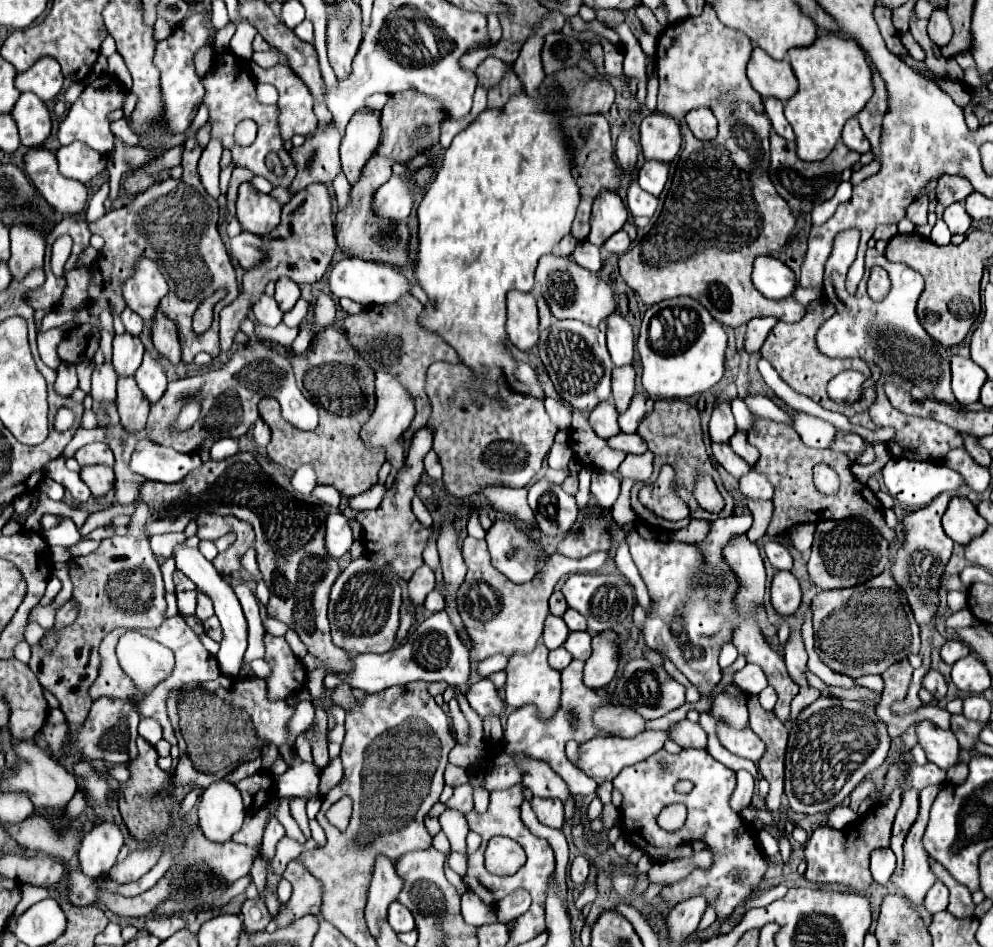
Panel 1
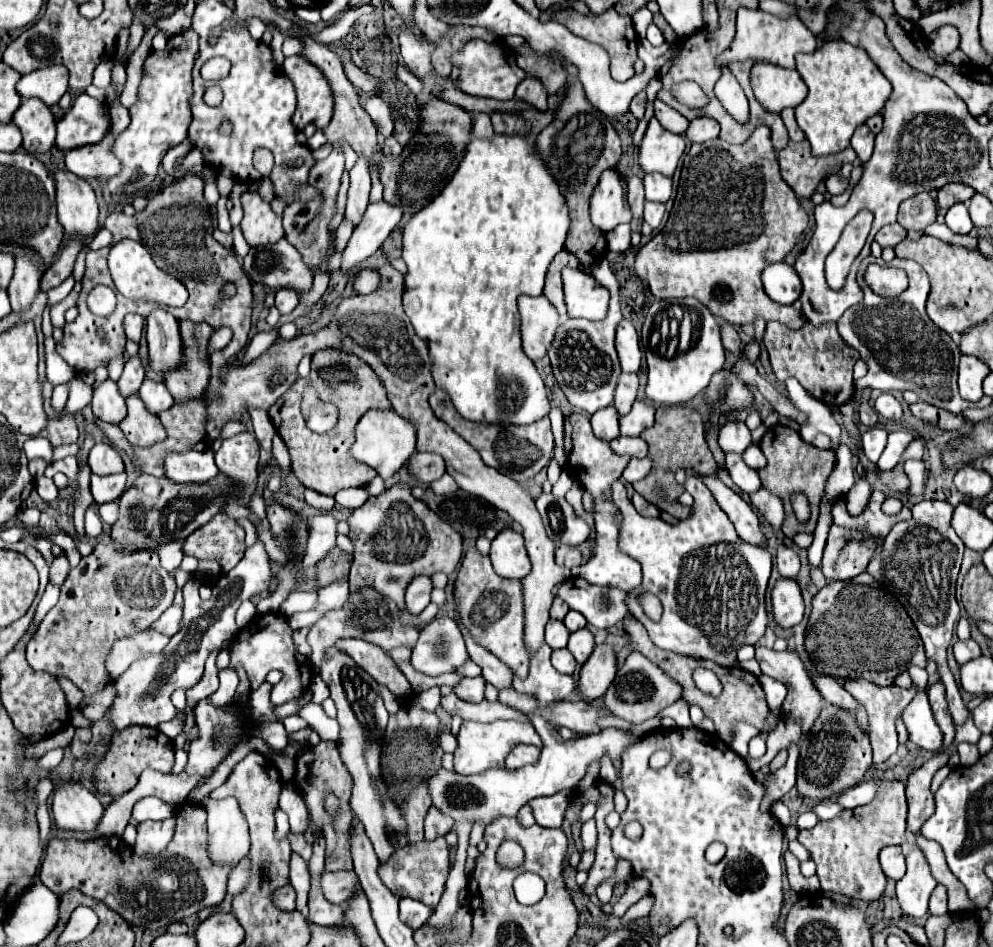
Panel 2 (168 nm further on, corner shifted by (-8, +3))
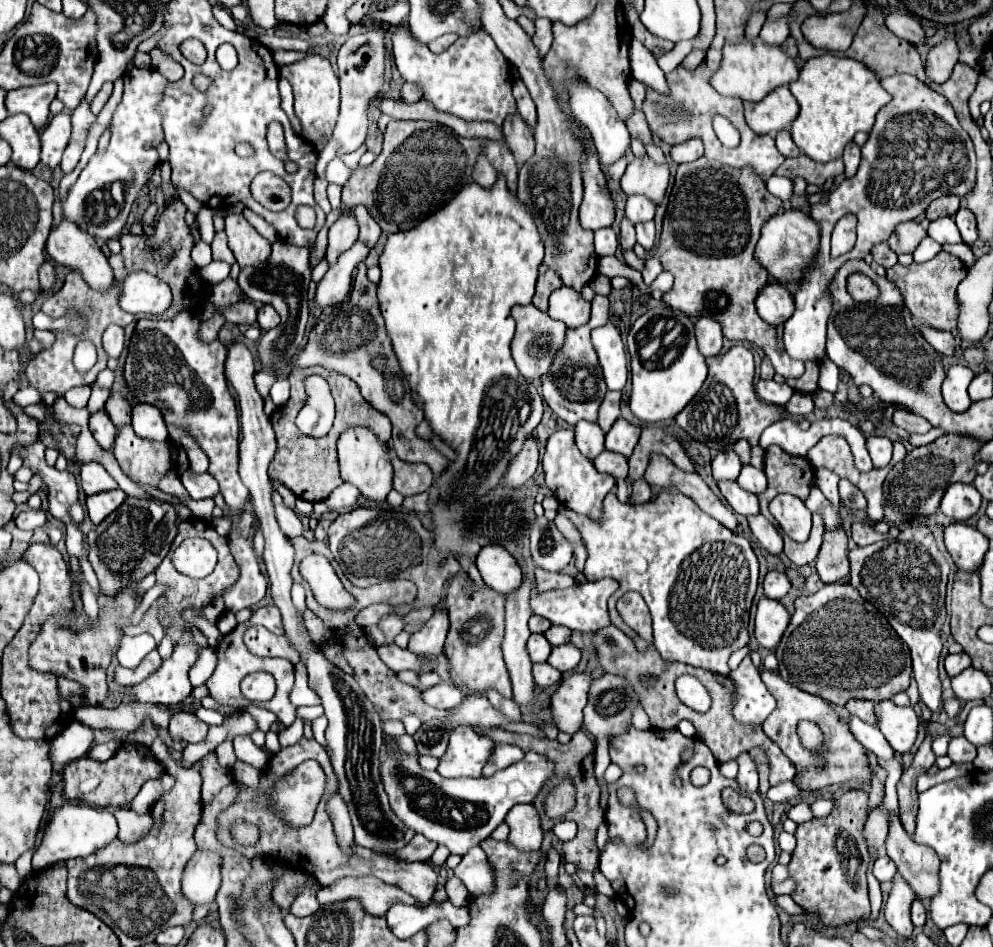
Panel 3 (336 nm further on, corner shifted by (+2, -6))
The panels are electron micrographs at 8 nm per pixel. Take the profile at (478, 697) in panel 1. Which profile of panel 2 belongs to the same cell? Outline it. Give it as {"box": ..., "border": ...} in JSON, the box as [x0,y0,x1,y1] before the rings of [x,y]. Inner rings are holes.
{"box":[452,677,484,703],"border":[[[464,677],[460,683],[452,689],[462,701],[468,703],[480,703],[484,699],[484,679],[482,677]]]}

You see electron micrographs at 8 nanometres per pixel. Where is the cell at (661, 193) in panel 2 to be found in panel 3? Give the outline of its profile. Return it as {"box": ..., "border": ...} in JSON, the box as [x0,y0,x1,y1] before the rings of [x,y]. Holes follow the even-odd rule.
{"box":[626,196,656,224],"border":[[[630,196],[626,202],[626,216],[630,218],[632,224],[638,222],[648,222],[652,220],[656,214],[656,204],[648,202],[648,198],[644,196]]]}

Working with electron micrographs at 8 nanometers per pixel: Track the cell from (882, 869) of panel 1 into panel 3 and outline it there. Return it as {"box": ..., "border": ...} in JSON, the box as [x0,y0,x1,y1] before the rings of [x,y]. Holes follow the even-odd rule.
{"box":[872,856,896,882],"border":[[[878,856],[876,862],[874,862],[872,872],[878,878],[878,882],[890,882],[896,874],[896,864],[888,856]]]}

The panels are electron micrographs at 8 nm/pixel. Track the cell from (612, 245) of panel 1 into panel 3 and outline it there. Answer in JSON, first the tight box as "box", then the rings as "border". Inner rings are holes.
{"box":[594,228,618,256],"border":[[[600,228],[594,232],[594,246],[596,246],[596,254],[602,256],[610,256],[618,250],[618,236],[612,228]]]}

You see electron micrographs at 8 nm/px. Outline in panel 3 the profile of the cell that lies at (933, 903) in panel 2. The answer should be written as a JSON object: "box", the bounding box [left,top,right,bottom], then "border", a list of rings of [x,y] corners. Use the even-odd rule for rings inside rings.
{"box":[912,898,926,926],"border":[[[916,898],[912,902],[912,922],[914,922],[914,926],[924,926],[926,924],[926,908],[924,908],[920,898]]]}

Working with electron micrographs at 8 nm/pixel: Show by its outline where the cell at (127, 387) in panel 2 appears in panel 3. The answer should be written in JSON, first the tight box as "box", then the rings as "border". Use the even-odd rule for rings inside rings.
{"box":[104,392,132,426],"border":[[[112,392],[104,408],[106,408],[110,420],[112,420],[116,426],[130,424],[130,412],[132,412],[132,406],[130,406],[128,398],[126,398],[122,392]]]}

